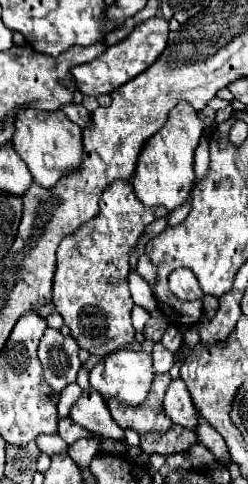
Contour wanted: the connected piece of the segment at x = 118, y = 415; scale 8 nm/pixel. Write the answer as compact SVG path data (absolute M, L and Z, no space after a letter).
M157 374L149 396L139 406L127 406L123 402L107 402L113 420L121 428L133 428L135 432L163 432L173 422L163 412L163 394L171 382L169 374Z

